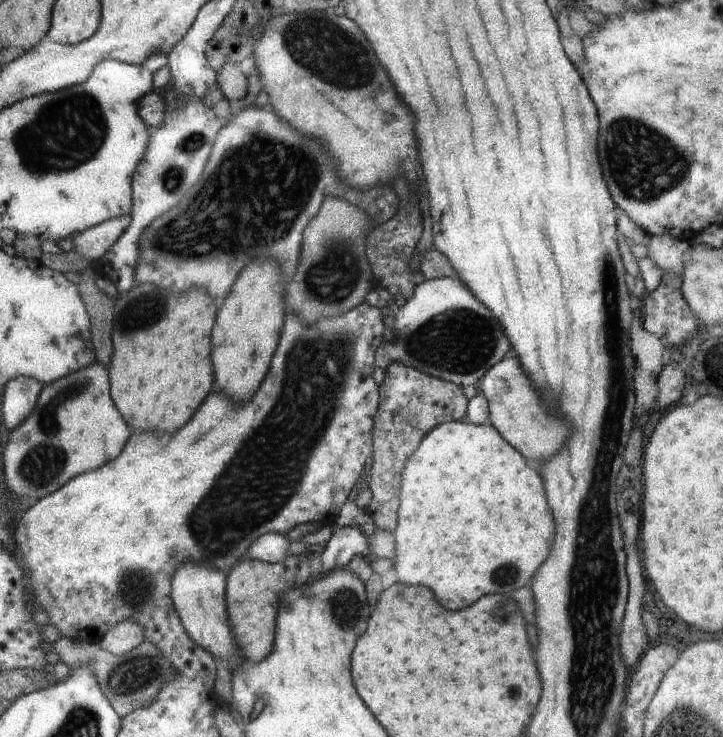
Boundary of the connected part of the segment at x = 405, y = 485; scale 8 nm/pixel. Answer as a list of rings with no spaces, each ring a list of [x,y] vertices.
[[[463,420],[447,421],[435,427],[423,439],[423,442],[403,469],[401,491],[398,527],[394,534],[397,549],[395,574],[399,572],[399,576],[394,575],[391,581],[395,580],[399,582],[401,580],[401,583],[405,582],[405,584],[423,584],[423,586],[429,586],[439,596],[439,602],[445,608],[449,608],[449,610],[469,608],[471,604],[475,604],[485,594],[509,594],[513,590],[519,590],[519,588],[527,586],[533,580],[533,576],[537,574],[537,570],[541,568],[541,564],[549,558],[551,546],[555,542],[555,518],[553,518],[551,508],[547,510],[547,492],[545,492],[543,478],[527,464],[527,460],[521,456],[521,452],[517,452],[497,432],[497,428],[492,424],[476,425]]]

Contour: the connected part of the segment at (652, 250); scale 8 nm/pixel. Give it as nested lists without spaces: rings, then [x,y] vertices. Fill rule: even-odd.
[[[669,235],[649,236],[647,257],[653,262],[660,274],[665,271],[681,276],[685,270],[681,262],[681,254],[691,247],[687,241],[677,240]]]

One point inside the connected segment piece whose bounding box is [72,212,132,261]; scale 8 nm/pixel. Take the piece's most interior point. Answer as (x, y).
(93, 243)

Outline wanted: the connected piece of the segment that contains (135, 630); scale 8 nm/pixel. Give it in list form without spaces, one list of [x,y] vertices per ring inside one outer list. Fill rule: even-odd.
[[[132,618],[131,621],[119,623],[107,631],[99,645],[107,652],[121,656],[136,649],[143,642],[144,629],[136,623],[136,618]]]

